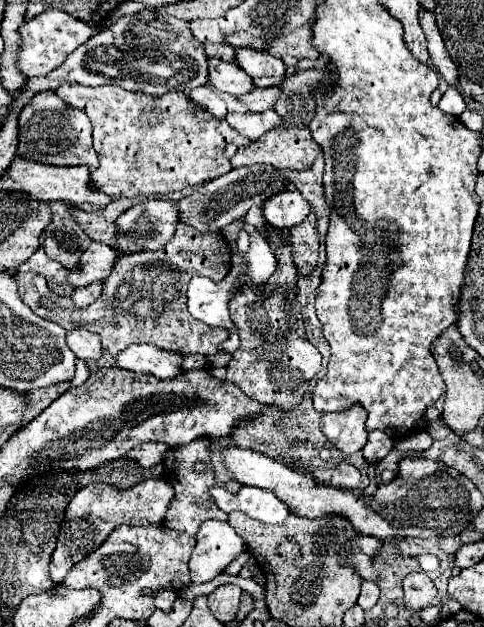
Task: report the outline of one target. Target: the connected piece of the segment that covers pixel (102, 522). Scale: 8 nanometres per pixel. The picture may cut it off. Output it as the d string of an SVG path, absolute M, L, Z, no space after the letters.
M146 479L130 489L114 489L112 485L106 483L90 483L82 487L66 507L58 543L50 561L52 581L62 583L66 573L86 555L96 551L118 525L126 523L140 527L140 525L162 523L172 499L174 499L174 489L166 479Z

